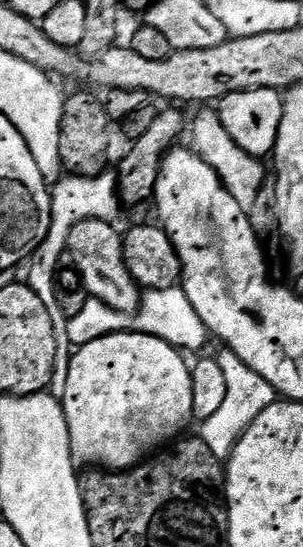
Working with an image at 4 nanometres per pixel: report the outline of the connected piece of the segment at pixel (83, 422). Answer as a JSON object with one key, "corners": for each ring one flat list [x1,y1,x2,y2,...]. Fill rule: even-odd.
{"corners":[[118,330,109,332,105,336,95,338,94,341,87,342,86,345,78,347,73,353,74,356,69,360,69,369,65,372,65,396,60,397,60,402,65,408,65,417,67,418,67,430,71,438,71,454,73,463,77,466,100,466,105,470,124,470,133,468,142,463,146,458,152,457,162,446,176,441,182,435,181,432,189,423,194,423,195,417,193,407,191,406,191,374,190,365,185,364,186,357,176,348,172,348,166,340,160,340,159,337,149,336,145,332,136,330]]}

